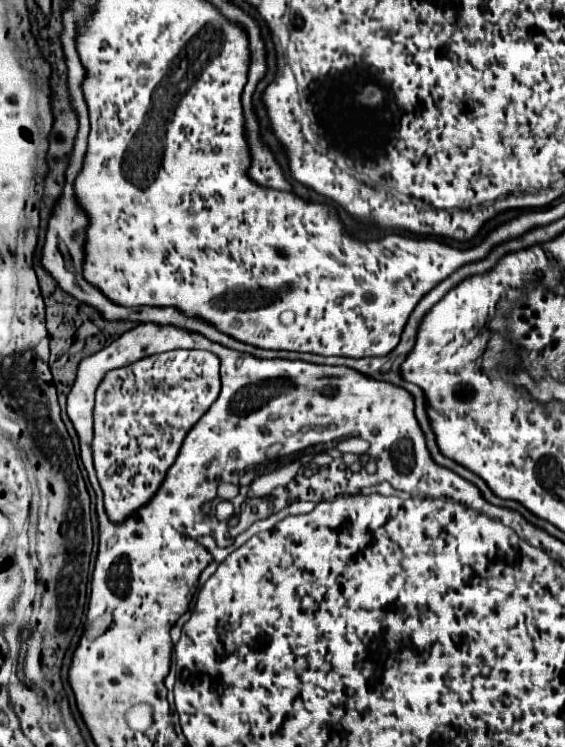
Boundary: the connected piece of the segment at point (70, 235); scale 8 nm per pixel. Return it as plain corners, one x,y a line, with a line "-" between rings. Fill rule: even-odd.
78,130
76,138
74,138
74,146
72,152
68,156
68,168
66,168
66,182
62,188
62,196
58,198
52,216
48,220
48,230
46,230
46,240
42,246
42,258
40,264
42,268
58,282
58,286
70,294
72,298
76,298
78,302
84,302
92,308
96,308
102,318
132,318
136,322
152,322
152,324
160,324
160,326
180,326
184,328
188,324
188,318
184,318
184,314
180,314
176,308
124,308
124,306
116,306
112,302
108,302
108,298
94,286
90,286
84,278
82,278
82,258
84,258
84,226
88,224
86,216
82,214
82,210
76,206
76,198
74,198
74,178
78,176
80,168
82,168
82,160
84,160
84,152
86,152
86,138
88,138
88,130

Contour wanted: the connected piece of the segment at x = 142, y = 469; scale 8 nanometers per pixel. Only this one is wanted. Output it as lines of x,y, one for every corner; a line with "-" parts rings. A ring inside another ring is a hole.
172,350
106,374
96,390
91,448
110,522
124,522
152,500
184,436
218,398
218,368
220,360
212,352

